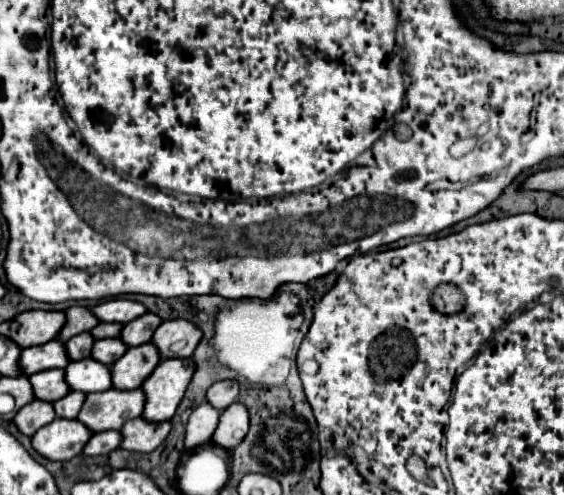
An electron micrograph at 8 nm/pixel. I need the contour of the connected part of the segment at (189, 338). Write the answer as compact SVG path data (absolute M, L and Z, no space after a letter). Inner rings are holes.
M168 320L162 322L154 336L152 344L160 352L160 360L168 358L190 358L200 342L200 330L186 320Z

